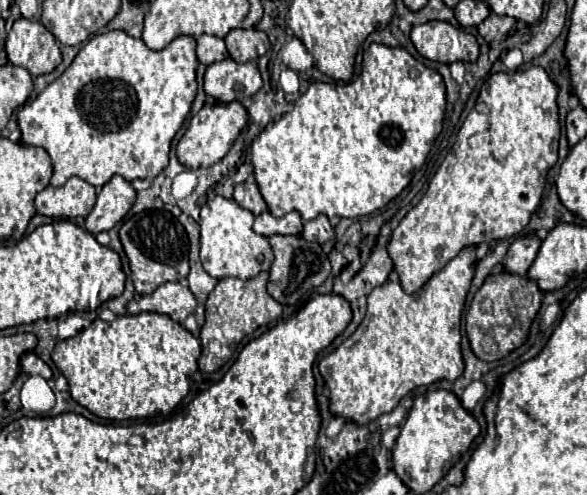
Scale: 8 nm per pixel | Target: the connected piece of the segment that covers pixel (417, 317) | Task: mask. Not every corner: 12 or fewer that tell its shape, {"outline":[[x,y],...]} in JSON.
{"outline":[[475,247],[417,293],[391,277],[319,361],[331,413],[367,425],[463,373]]}

